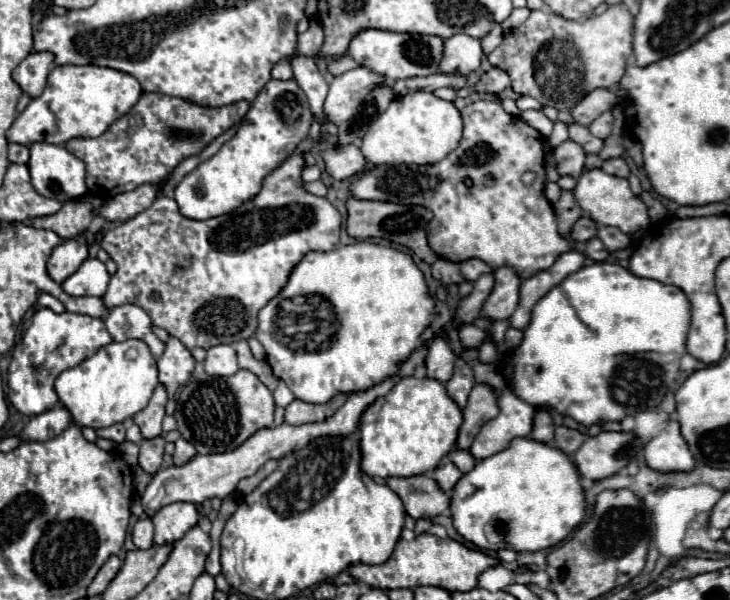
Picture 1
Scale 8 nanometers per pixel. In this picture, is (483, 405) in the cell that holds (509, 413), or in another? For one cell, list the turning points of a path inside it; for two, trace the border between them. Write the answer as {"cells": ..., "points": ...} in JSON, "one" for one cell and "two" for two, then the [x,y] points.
{"cells":"two","points":[[469,450],[482,426],[488,420],[498,415],[497,395]]}

